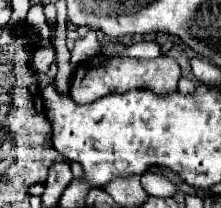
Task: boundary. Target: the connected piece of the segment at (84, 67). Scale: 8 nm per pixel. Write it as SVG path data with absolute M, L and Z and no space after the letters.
M94 56L80 62L74 68L72 82L70 82L70 98L78 104L90 104L106 94L128 92L136 88L150 88L156 94L172 94L178 88L178 80L180 80L180 66L170 56L158 56L156 60L148 60L148 62L140 62L136 58Z

